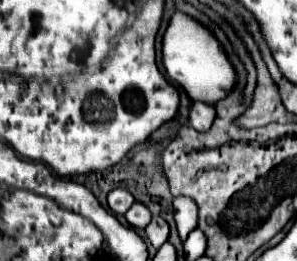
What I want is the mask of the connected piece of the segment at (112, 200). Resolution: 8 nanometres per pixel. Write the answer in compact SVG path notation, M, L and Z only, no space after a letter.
M113 189L109 195L107 195L107 201L109 201L109 209L117 215L125 215L125 211L133 205L133 195L127 191L127 189Z

